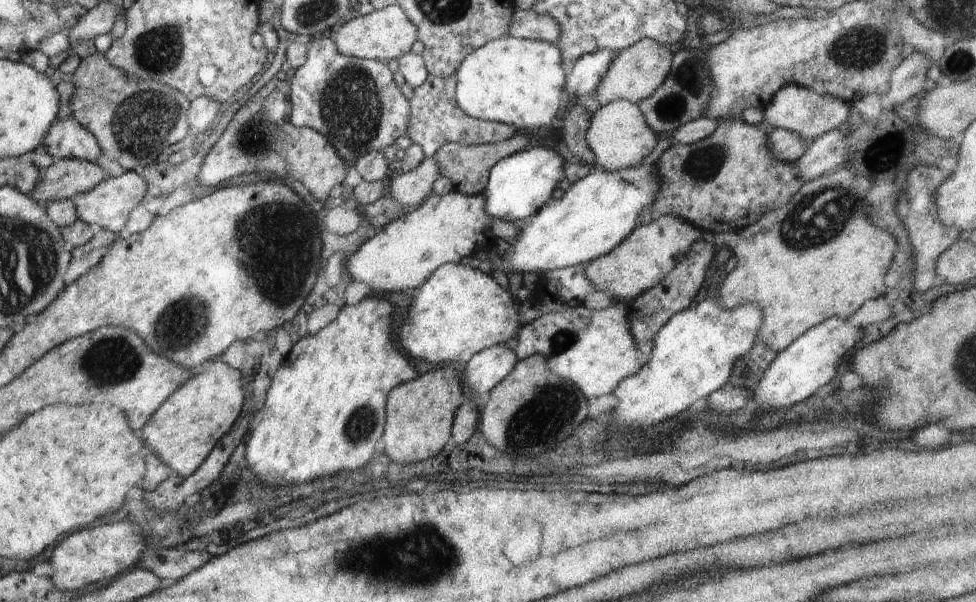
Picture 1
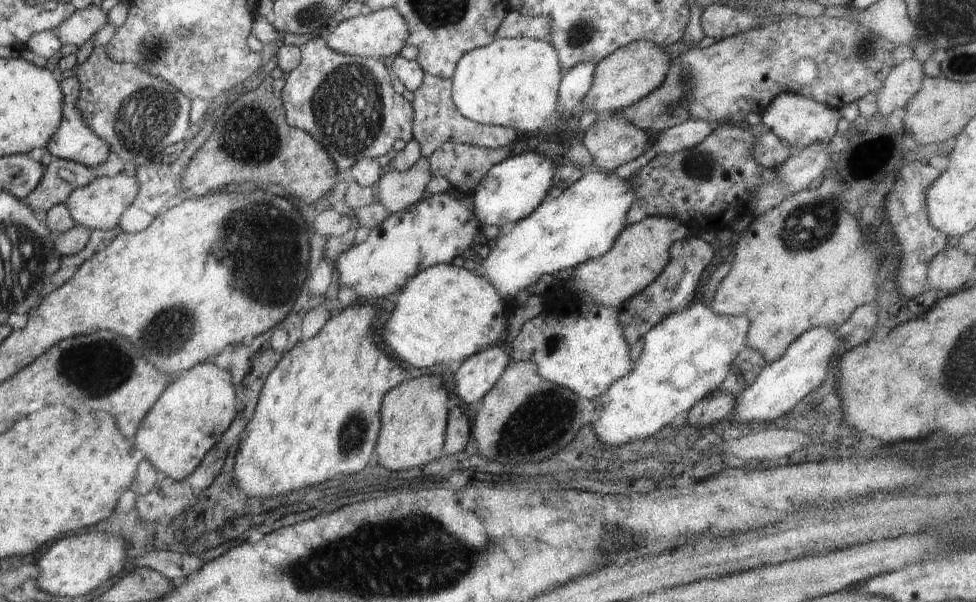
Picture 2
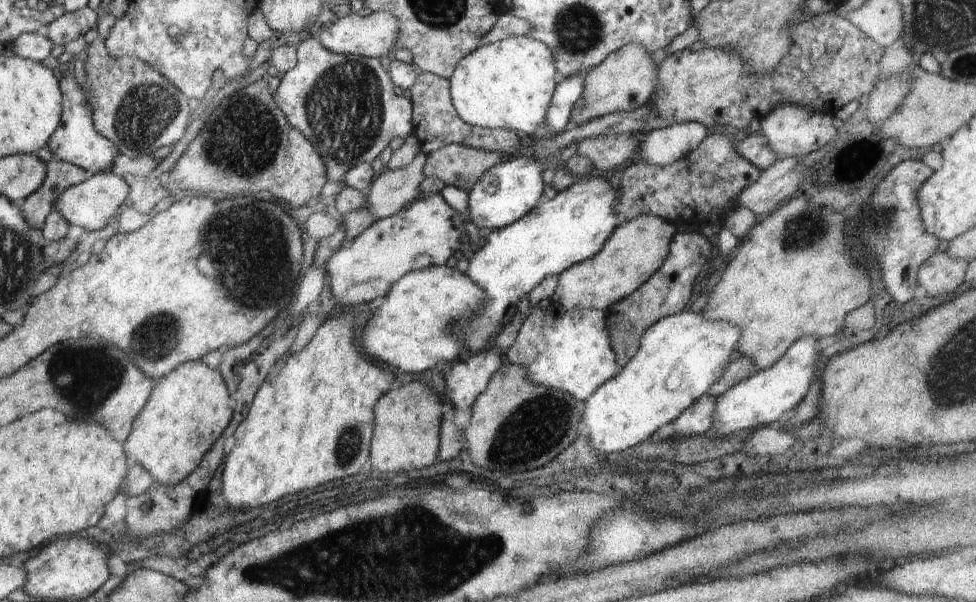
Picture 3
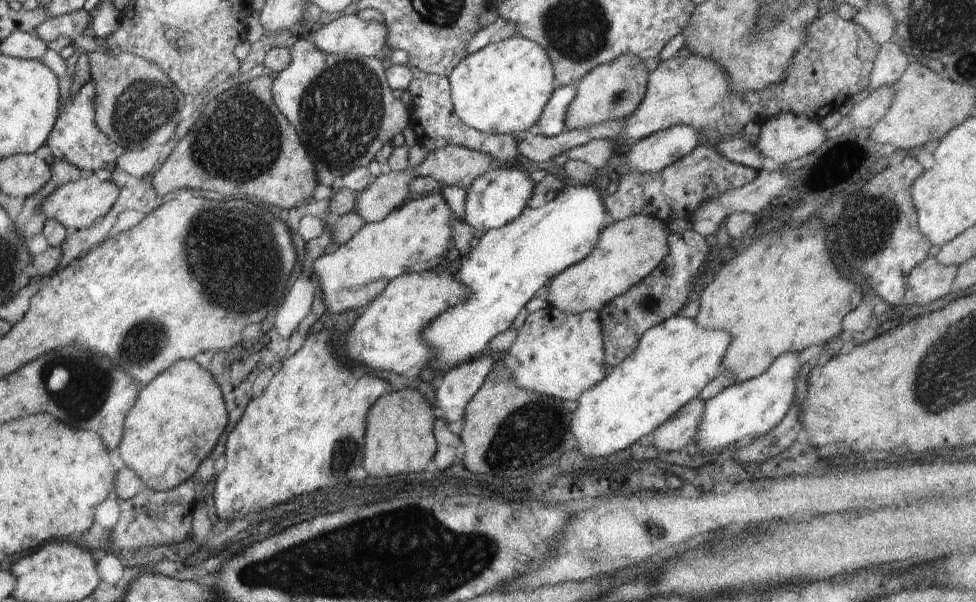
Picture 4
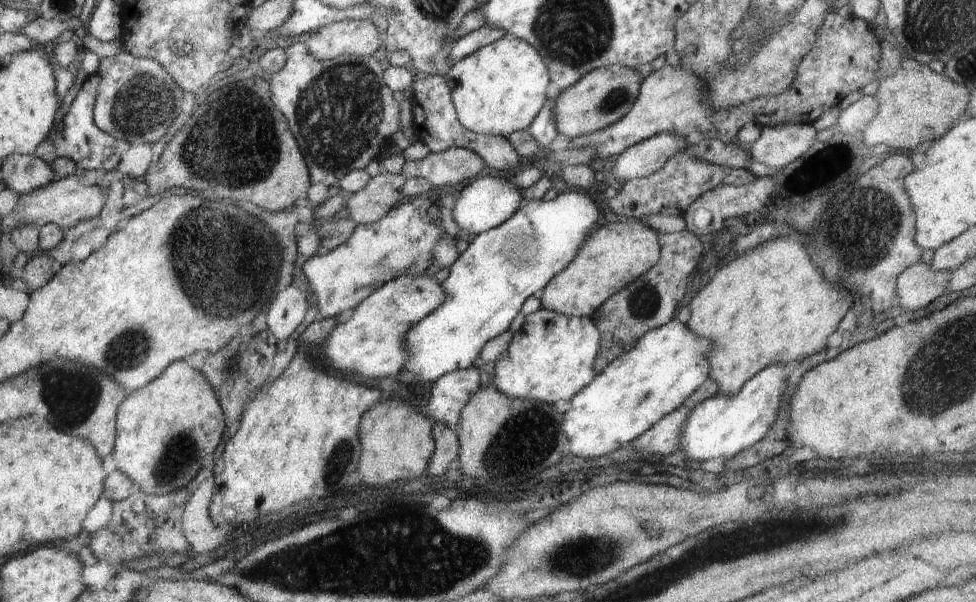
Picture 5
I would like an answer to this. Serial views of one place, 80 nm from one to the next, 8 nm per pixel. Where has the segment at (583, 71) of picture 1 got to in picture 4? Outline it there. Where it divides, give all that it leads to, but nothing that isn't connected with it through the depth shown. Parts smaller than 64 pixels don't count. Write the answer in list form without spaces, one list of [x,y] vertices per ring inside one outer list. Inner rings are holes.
[[[577,83],[555,87],[550,100],[546,103],[540,118],[537,120],[542,135],[553,137],[566,128],[567,110],[576,93]]]

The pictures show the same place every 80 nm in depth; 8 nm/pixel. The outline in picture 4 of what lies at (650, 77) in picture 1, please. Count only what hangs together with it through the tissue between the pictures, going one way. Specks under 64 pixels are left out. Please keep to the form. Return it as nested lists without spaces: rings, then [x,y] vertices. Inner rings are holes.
[[[632,53],[595,66],[577,82],[577,93],[567,110],[566,128],[583,129],[610,119],[629,117],[642,102],[648,79],[644,61]]]

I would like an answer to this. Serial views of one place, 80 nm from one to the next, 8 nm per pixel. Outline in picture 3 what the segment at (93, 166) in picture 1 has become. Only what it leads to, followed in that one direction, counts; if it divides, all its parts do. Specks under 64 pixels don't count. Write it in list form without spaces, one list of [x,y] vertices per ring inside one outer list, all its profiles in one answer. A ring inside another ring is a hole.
[[[52,158],[46,167],[46,180],[36,192],[27,196],[22,206],[23,215],[33,227],[40,227],[46,222],[64,189],[80,184],[93,175],[90,171],[58,158]]]

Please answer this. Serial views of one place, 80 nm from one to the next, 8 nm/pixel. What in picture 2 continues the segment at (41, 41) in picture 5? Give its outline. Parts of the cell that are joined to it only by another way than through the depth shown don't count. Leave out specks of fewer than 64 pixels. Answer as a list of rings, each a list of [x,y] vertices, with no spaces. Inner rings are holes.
[[[91,4],[82,10],[74,11],[56,30],[61,44],[82,46],[86,40],[95,34],[108,22],[102,7]]]

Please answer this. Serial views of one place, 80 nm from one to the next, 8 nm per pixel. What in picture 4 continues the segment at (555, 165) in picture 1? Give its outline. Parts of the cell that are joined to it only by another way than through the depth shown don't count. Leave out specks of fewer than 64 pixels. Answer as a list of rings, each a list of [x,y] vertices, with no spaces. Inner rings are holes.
[[[496,164],[481,174],[467,190],[465,200],[465,222],[474,231],[497,229],[520,217],[527,202],[534,194],[535,183],[530,179],[530,167]]]

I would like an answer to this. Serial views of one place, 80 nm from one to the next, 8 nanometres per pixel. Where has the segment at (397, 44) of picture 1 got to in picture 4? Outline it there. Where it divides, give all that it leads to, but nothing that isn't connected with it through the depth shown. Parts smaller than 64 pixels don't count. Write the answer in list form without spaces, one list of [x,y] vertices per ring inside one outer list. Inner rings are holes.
[[[353,11],[324,26],[317,26],[313,43],[323,53],[375,57],[387,44],[387,26],[375,19],[360,19]]]

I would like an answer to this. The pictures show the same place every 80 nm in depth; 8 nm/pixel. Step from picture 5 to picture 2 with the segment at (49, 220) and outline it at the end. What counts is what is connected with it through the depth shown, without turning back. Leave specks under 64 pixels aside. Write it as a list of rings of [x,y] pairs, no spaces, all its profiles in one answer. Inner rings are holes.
[[[120,173],[113,177],[96,177],[89,185],[77,188],[64,203],[77,224],[93,231],[119,230],[122,213],[132,204],[135,204],[140,194],[139,180],[134,175]]]

